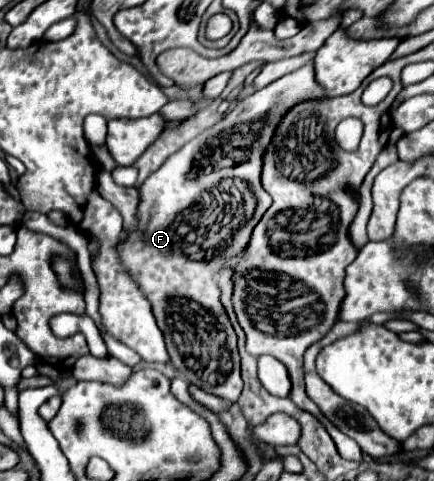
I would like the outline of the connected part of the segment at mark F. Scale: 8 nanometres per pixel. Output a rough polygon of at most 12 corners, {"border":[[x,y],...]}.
{"border":[[307,64],[139,186],[121,264],[171,364],[237,402],[215,270],[271,206],[261,156]]}

